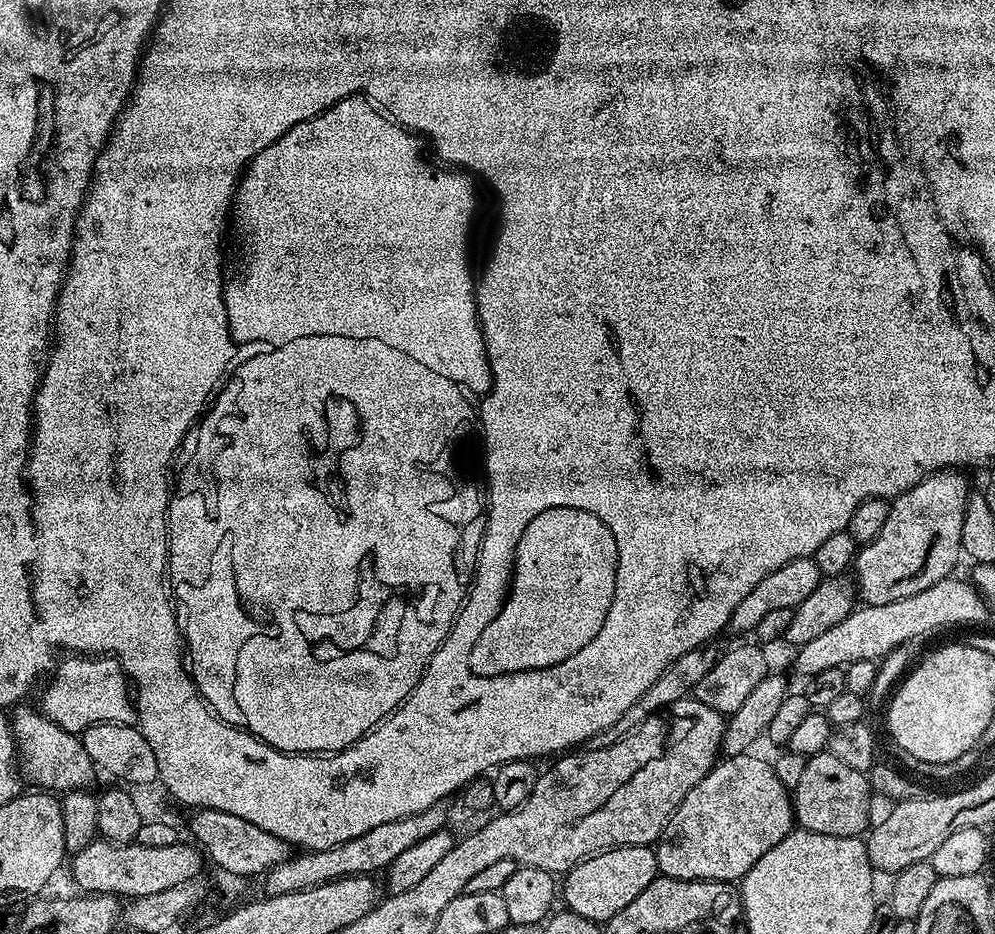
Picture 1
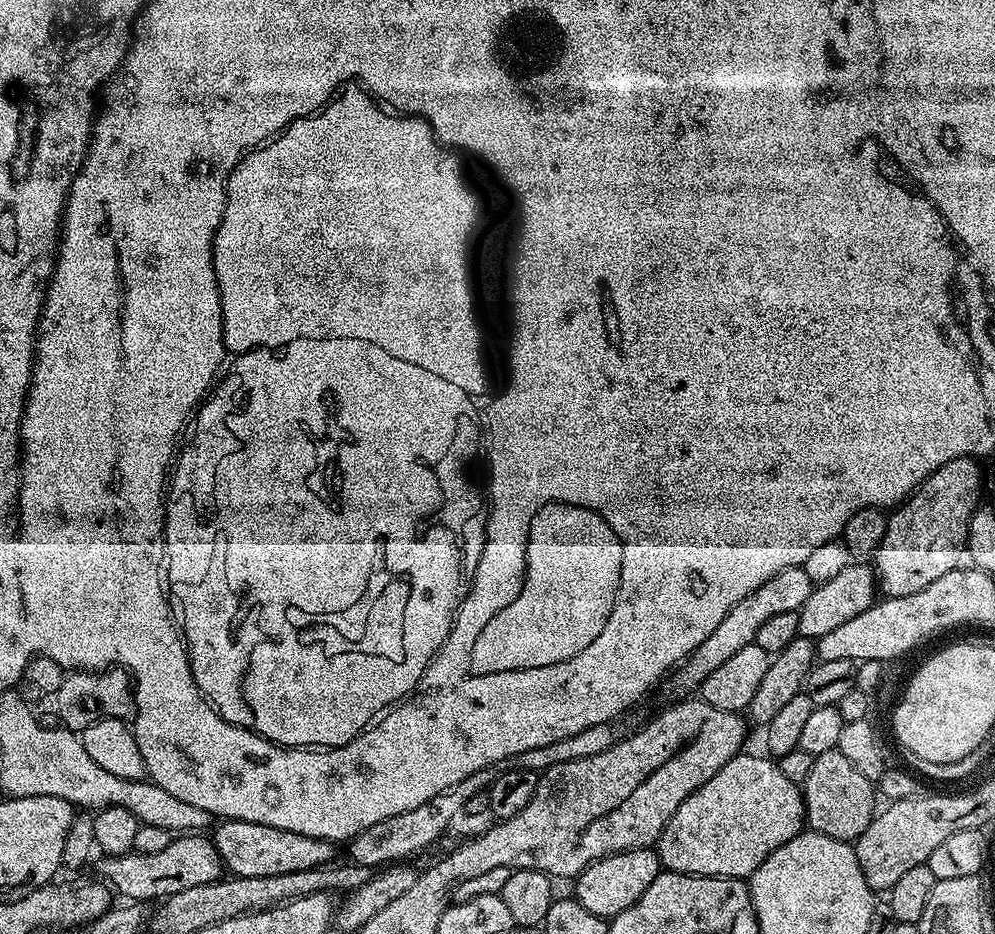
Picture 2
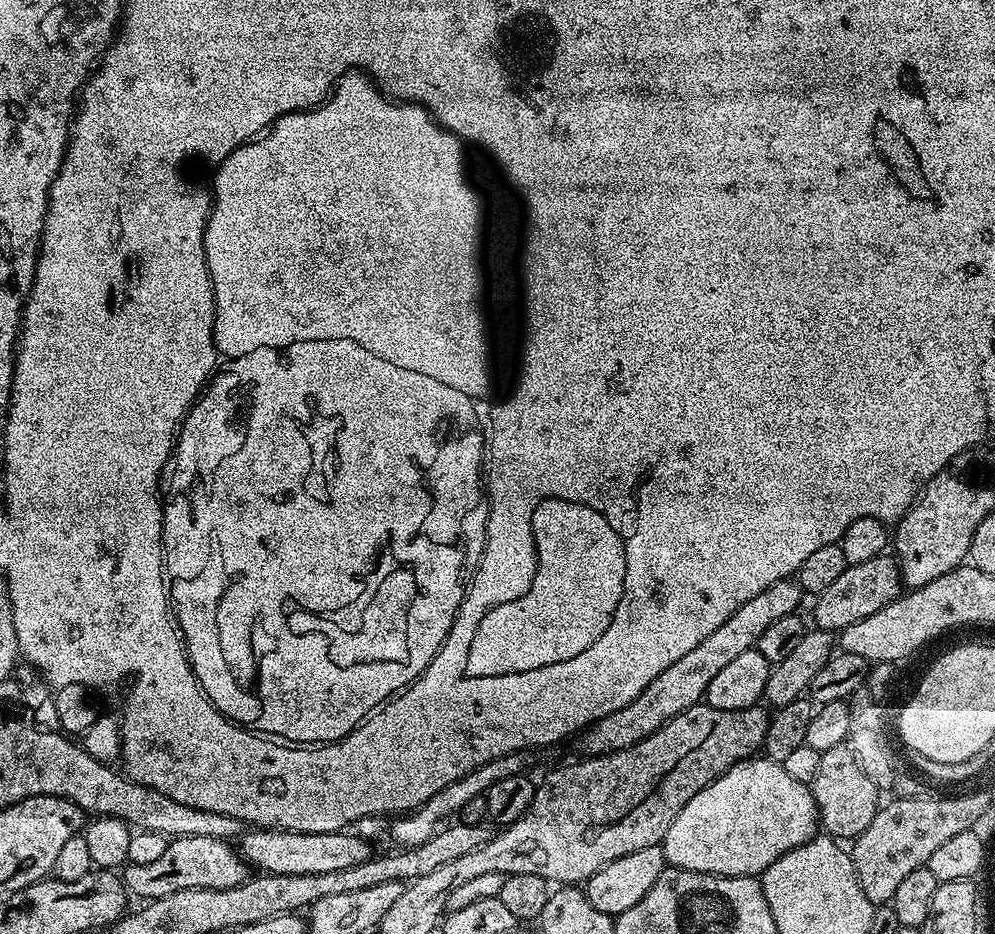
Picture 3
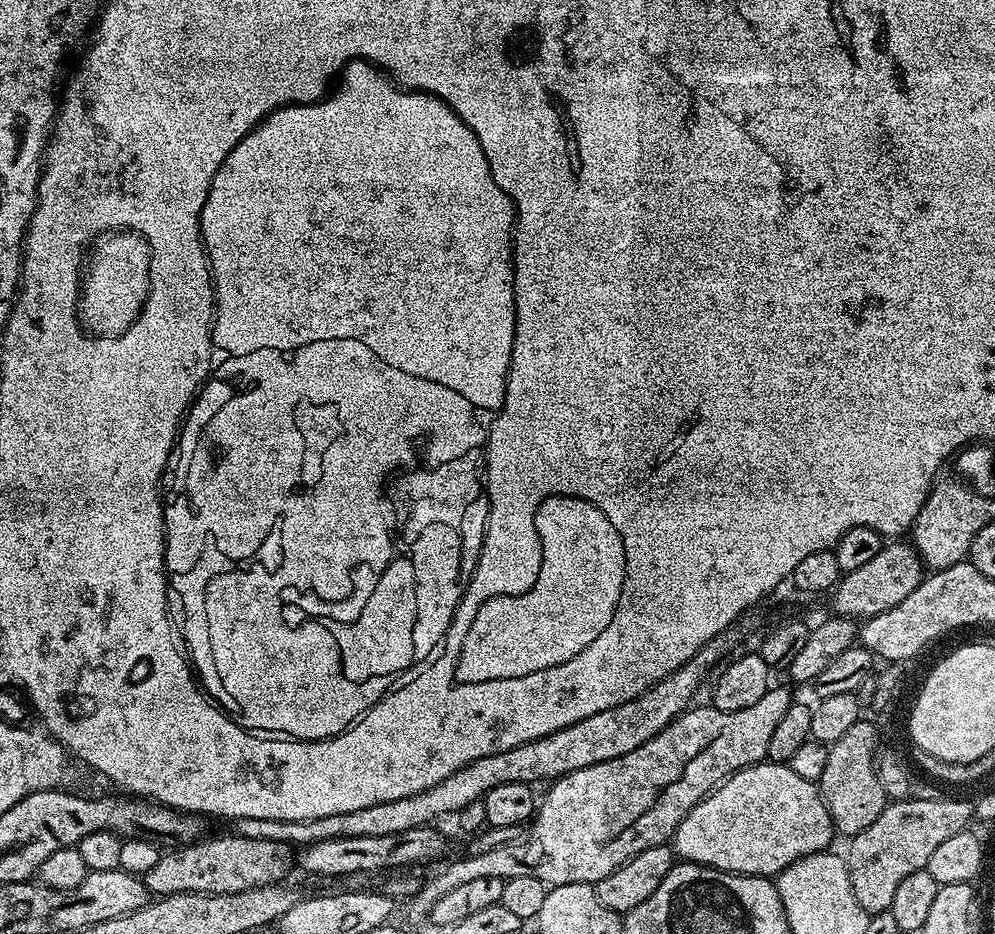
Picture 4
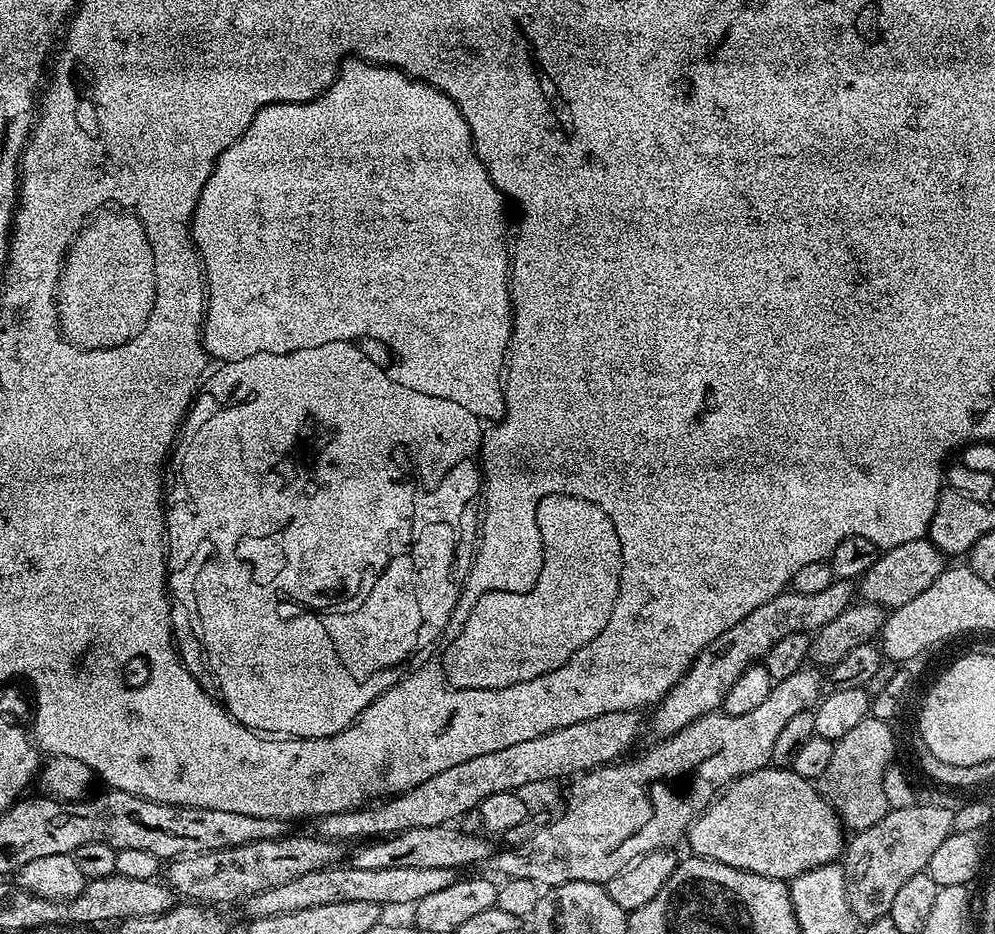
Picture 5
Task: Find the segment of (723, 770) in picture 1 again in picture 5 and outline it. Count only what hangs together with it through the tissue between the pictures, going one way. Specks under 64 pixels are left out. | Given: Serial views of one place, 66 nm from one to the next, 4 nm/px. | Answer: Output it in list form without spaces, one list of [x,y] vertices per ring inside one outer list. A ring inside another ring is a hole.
[[[769,766],[733,780],[690,825],[686,844],[692,847],[691,855],[788,882],[806,870],[837,863],[846,847],[846,829],[813,781],[789,769]]]

